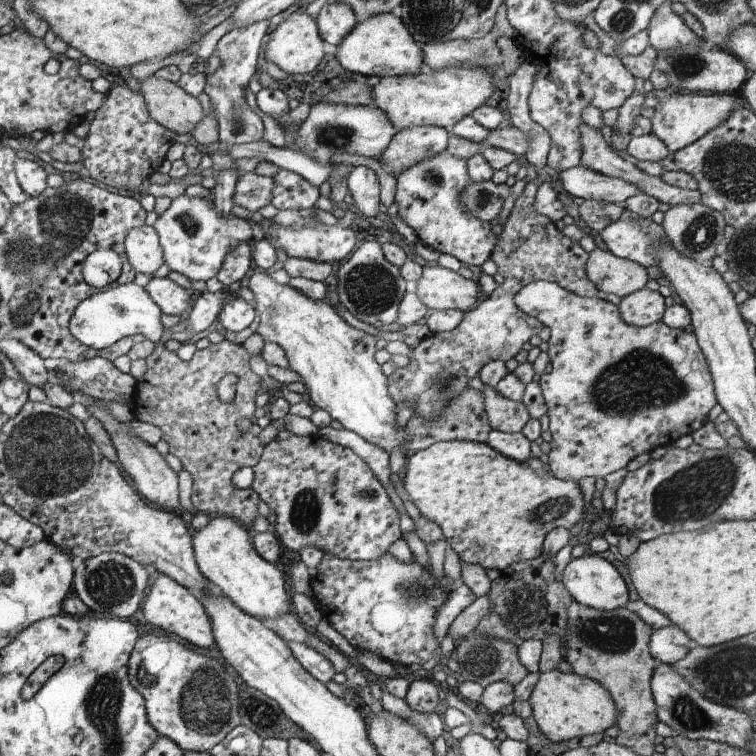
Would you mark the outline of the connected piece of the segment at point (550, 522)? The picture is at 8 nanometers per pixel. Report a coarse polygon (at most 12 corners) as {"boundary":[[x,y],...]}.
{"boundary":[[436,441],[399,485],[464,562],[506,571],[587,514],[538,457]]}

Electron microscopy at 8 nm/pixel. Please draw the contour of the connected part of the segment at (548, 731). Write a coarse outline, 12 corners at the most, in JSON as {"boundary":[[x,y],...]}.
{"boundary":[[574,671],[539,674],[533,716],[552,742],[617,724],[607,688]]}

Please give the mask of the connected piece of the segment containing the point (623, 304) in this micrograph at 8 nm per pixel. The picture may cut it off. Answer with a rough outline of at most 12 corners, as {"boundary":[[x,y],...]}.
{"boundary":[[641,288],[617,306],[631,325],[662,321],[666,310],[658,291]]}

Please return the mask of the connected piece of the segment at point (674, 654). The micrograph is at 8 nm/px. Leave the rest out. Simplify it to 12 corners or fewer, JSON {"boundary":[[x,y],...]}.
{"boundary":[[681,628],[653,631],[649,649],[658,663],[673,665],[693,644]]}

